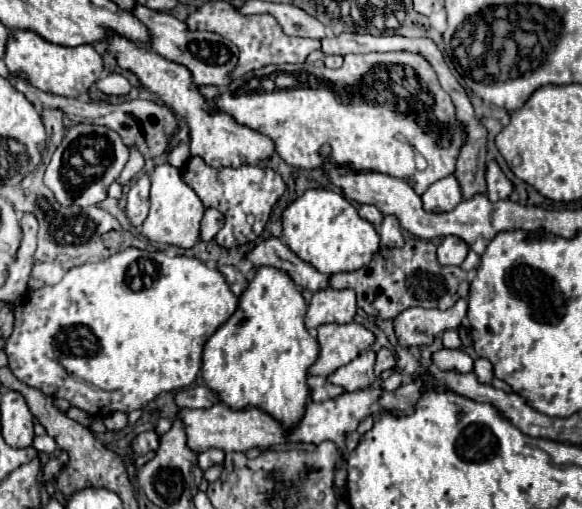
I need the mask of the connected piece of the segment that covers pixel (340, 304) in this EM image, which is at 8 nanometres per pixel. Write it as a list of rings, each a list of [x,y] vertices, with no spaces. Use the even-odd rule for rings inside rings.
[[[323,289],[317,291],[309,303],[309,311],[305,315],[305,325],[315,329],[325,323],[351,323],[357,311],[355,291],[353,289]]]

